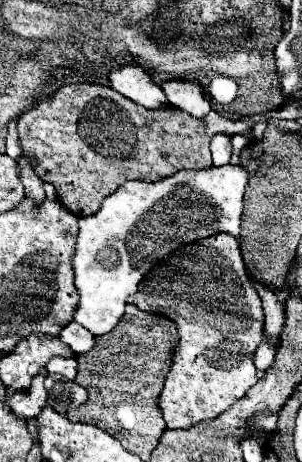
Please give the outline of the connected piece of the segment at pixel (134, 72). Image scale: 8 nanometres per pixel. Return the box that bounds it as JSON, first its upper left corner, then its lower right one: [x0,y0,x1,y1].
[108,65,168,109]

